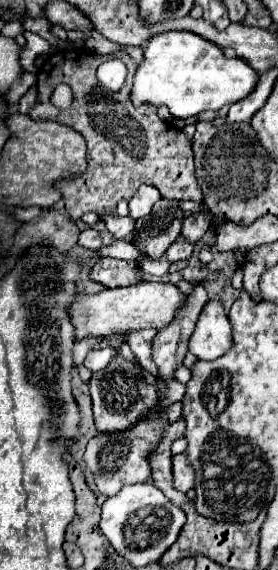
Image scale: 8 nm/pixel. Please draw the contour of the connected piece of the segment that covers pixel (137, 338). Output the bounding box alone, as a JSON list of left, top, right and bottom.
[128,328,156,378]

